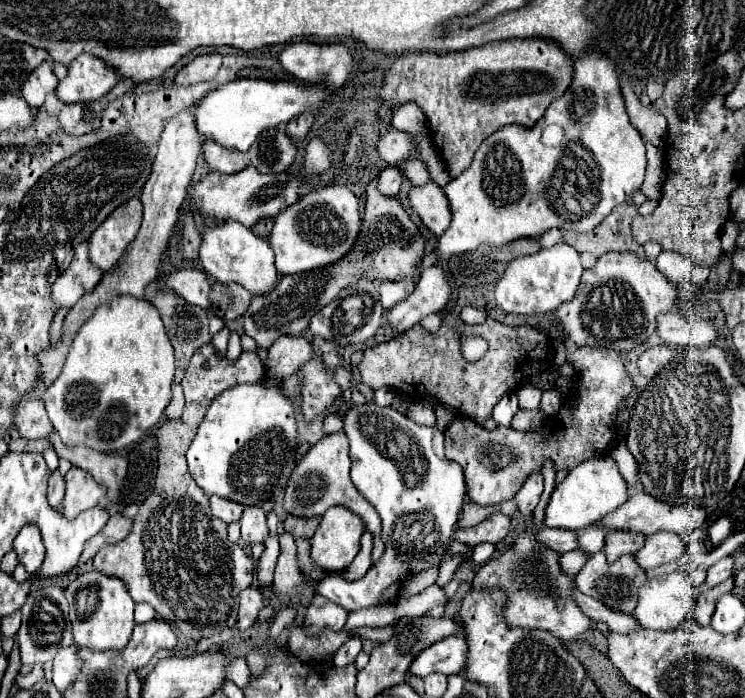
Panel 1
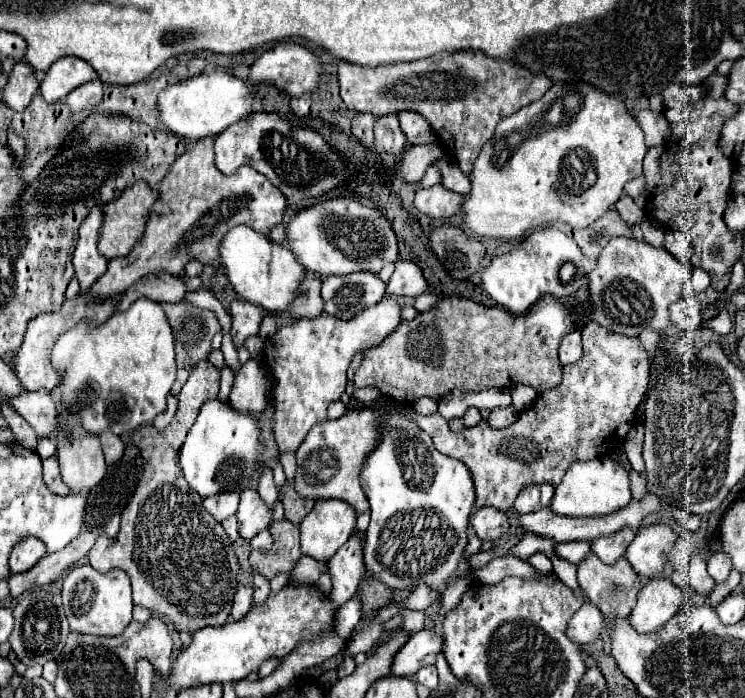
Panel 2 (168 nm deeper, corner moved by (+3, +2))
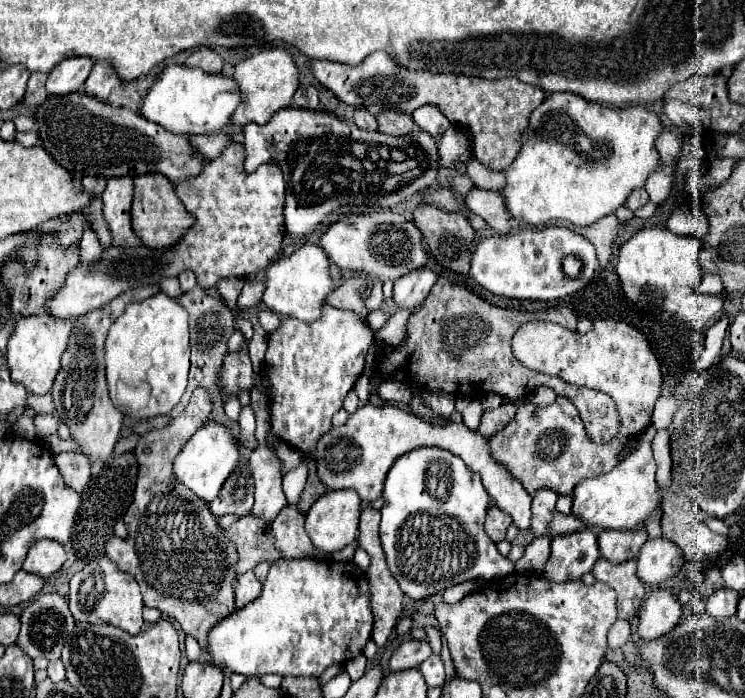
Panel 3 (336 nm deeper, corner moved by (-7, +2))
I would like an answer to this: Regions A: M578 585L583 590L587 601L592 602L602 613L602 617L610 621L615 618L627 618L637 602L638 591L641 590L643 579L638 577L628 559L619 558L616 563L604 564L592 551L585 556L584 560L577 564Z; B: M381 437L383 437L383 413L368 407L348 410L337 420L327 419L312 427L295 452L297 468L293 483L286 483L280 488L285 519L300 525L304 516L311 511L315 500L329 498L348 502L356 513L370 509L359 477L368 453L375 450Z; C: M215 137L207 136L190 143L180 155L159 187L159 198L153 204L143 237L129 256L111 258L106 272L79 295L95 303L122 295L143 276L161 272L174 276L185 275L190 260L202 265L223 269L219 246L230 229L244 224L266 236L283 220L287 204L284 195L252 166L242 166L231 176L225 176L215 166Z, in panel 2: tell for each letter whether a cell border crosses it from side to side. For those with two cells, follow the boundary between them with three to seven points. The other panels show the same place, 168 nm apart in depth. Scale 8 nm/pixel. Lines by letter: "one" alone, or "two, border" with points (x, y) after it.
A: one
B: two, border (293, 483), (294, 489), (301, 496), (308, 497), (313, 501)
C: one

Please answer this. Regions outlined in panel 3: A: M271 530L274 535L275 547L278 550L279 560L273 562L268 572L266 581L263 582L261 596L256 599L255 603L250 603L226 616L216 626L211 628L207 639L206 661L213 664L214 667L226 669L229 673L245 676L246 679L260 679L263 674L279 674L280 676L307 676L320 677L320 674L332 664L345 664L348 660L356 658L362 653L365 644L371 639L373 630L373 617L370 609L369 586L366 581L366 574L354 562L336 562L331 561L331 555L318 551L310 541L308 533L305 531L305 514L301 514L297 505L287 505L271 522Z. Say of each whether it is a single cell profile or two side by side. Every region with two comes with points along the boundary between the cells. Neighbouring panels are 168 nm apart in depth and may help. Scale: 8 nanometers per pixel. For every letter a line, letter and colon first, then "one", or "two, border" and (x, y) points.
A: two, border (279, 558), (293, 559), (314, 556), (329, 560)

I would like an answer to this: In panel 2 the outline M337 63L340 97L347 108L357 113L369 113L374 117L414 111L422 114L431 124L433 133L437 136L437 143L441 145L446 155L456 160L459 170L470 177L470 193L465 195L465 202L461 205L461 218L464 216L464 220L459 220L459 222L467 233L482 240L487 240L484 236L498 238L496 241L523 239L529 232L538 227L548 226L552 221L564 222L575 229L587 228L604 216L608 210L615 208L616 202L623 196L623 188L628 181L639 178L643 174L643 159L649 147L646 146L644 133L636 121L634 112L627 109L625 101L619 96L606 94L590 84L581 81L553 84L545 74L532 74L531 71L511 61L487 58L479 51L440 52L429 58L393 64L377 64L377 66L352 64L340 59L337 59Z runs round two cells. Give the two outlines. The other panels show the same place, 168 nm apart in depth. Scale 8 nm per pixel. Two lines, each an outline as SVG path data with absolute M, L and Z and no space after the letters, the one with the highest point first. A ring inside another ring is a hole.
M472 51L440 52L429 58L365 66L337 59L338 84L341 100L347 108L357 113L369 113L374 117L403 111L422 114L431 124L437 143L449 157L453 157L459 170L470 175L484 144L494 134L496 125L502 118L515 114L518 110L540 100L551 88L553 82L545 74L532 74L511 61L487 58L484 53Z
M576 81L576 83L553 84L540 100L535 100L535 102L528 104L515 114L502 118L496 125L493 136L484 144L474 164L474 169L469 175L471 189L470 193L465 195L465 202L461 205L461 218L464 216L464 220L459 220L463 229L470 235L479 237L482 240L487 240L484 236L488 236L488 238L498 238L496 241L513 241L523 239L529 232L538 229L538 227L548 226L552 221L564 222L575 229L587 228L587 226L599 220L601 216L604 216L608 210L615 208L616 202L623 196L623 188L628 181L642 176L643 159L649 150L634 112L628 110L626 106L625 101L619 96L606 94L606 92L598 90L595 86Z

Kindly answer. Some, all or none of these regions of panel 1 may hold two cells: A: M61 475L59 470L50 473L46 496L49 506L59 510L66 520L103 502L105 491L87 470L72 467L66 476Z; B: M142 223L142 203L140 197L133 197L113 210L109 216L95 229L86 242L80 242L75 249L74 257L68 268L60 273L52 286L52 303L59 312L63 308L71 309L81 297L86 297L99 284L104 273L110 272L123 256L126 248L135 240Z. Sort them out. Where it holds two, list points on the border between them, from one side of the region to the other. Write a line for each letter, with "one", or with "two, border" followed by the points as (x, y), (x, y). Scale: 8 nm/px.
A: two, border (64, 476), (64, 491), (59, 510)
B: two, border (88, 241), (87, 255), (89, 261), (104, 272)

